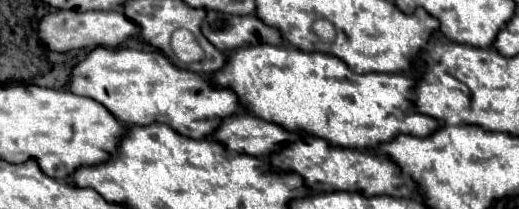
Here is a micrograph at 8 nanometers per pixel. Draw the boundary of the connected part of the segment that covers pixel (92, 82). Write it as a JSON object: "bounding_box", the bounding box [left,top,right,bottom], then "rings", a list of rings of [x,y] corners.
{"bounding_box":[68,47,240,139],"rings":[[[96,47],[72,69],[68,91],[100,101],[124,125],[150,125],[158,121],[192,139],[212,135],[214,129],[240,107],[234,91],[212,87],[202,75],[176,69],[158,51]]]}

